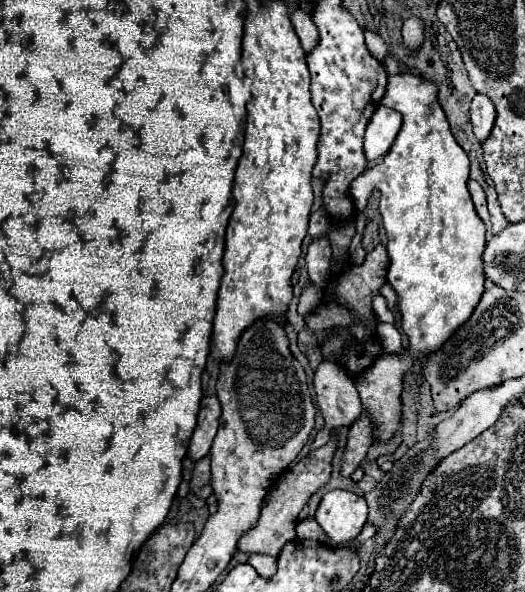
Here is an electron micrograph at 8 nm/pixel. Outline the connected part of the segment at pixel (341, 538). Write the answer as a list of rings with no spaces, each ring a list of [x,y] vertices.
[[[331,490],[323,496],[315,520],[329,536],[329,544],[333,548],[345,546],[355,550],[351,542],[367,522],[367,502],[355,492]]]

